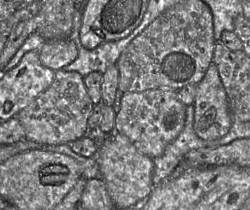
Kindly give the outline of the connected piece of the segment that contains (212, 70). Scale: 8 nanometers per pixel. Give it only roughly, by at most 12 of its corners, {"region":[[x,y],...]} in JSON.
{"region":[[211,64],[196,84],[193,130],[202,140],[232,125],[227,95]]}

